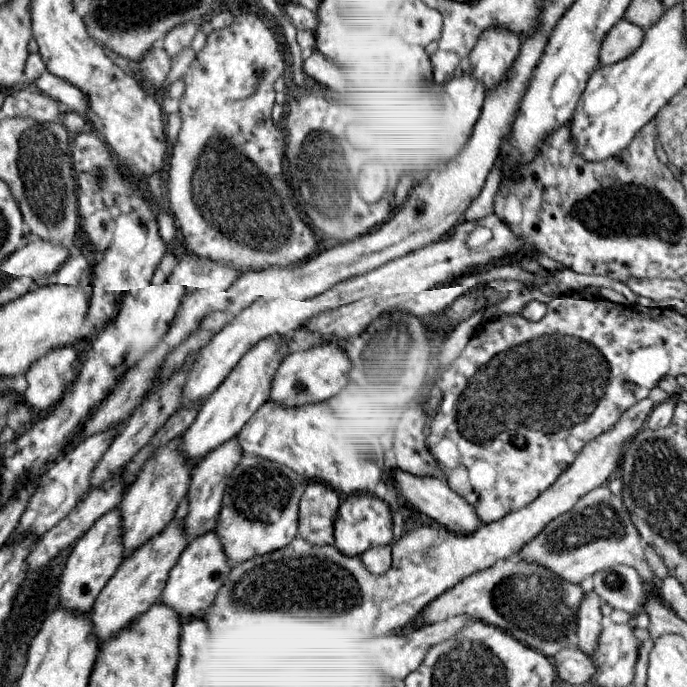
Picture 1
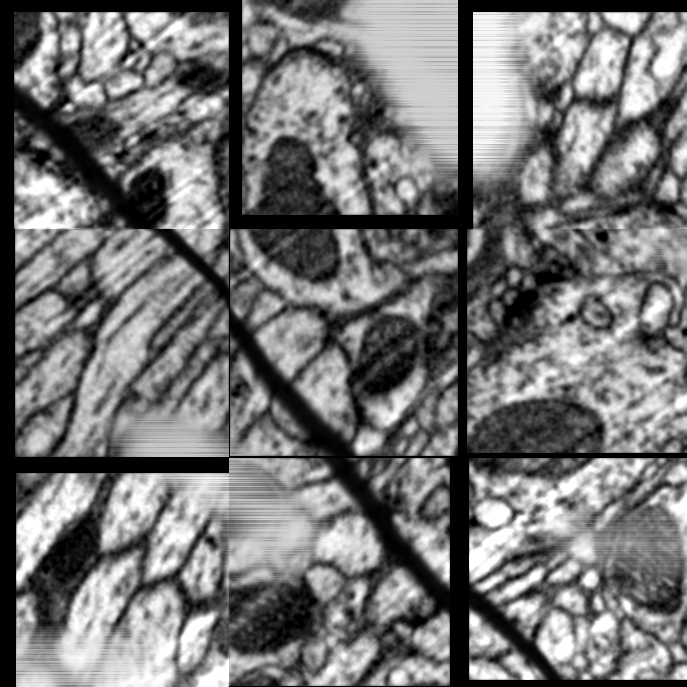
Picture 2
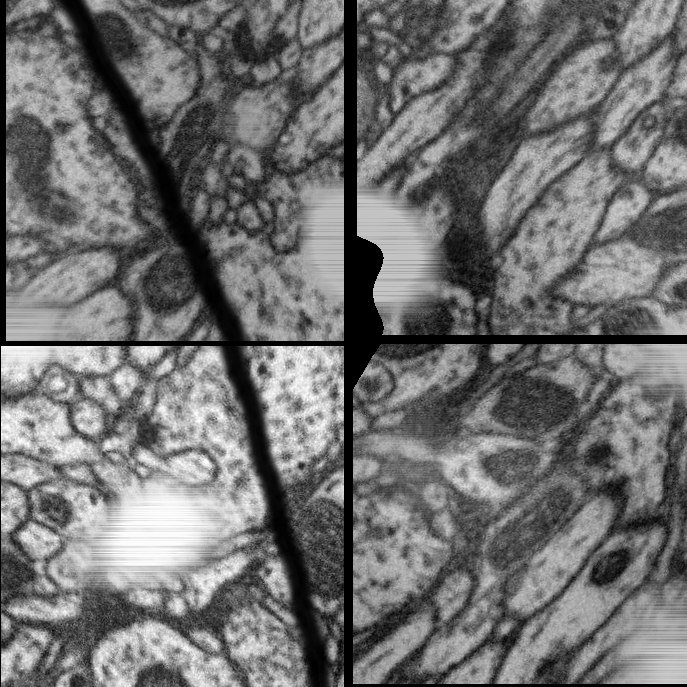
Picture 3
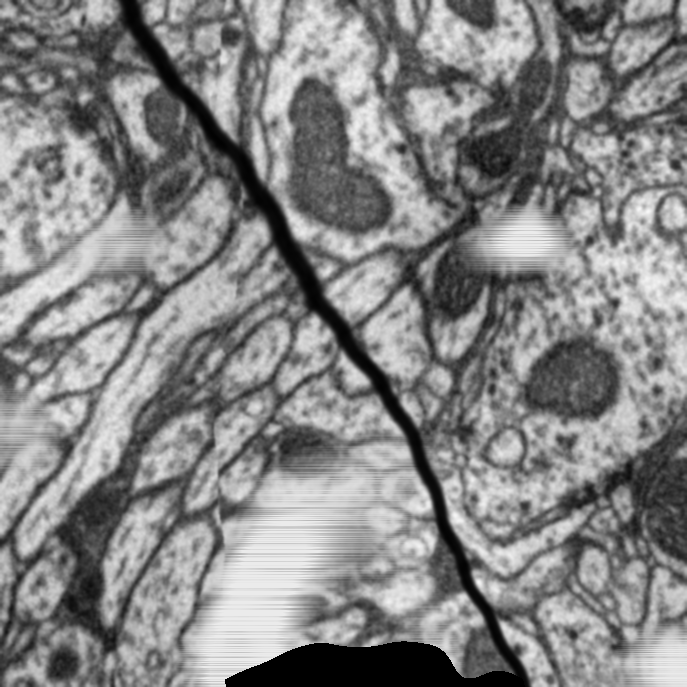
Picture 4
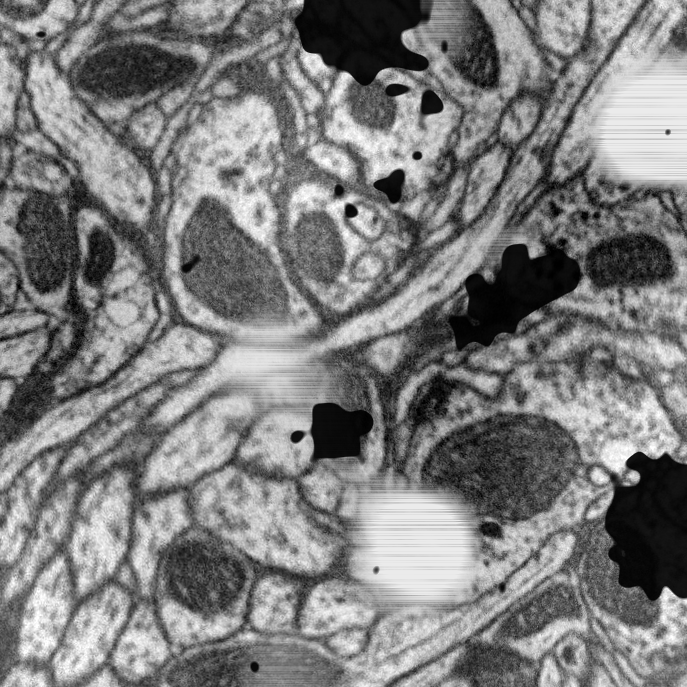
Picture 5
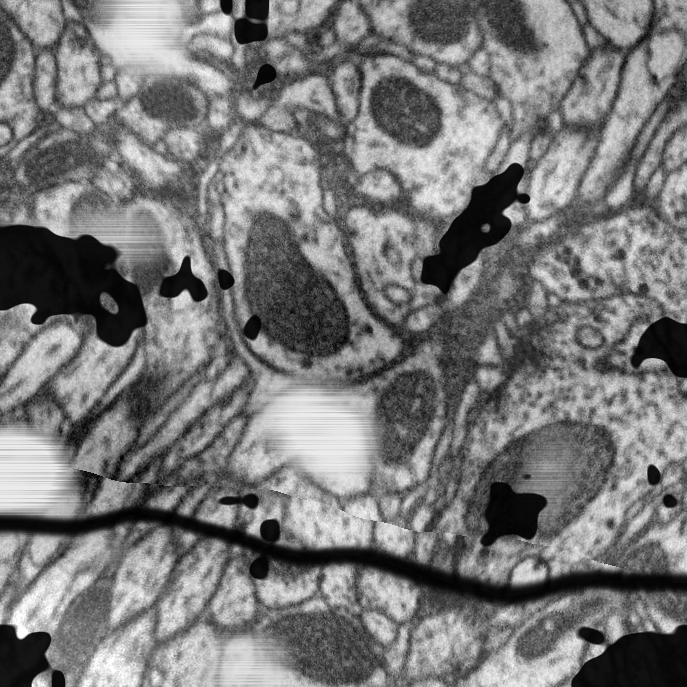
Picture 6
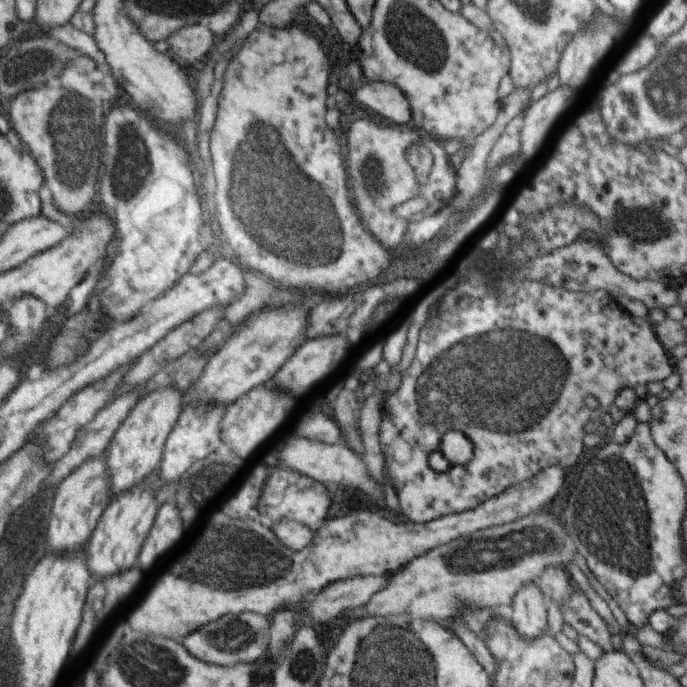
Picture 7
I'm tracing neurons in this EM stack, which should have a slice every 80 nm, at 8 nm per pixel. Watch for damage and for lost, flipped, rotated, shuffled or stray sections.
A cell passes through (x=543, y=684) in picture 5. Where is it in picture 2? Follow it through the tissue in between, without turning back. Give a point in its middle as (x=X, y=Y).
(x=554, y=637)

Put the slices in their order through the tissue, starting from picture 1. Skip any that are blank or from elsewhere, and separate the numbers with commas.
1, 5, 7, 6, 2, 4, 3

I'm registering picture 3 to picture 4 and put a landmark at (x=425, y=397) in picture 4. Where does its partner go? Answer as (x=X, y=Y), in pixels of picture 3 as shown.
(x=104, y=399)

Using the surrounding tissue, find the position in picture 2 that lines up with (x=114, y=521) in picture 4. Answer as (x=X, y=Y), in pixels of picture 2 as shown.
(x=88, y=560)

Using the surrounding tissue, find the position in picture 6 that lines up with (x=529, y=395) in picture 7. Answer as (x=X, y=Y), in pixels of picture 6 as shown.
(x=577, y=491)

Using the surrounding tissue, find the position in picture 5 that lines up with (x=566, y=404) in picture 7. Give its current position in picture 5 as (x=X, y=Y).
(x=575, y=481)

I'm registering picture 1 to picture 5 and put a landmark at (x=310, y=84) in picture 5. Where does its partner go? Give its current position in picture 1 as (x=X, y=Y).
(x=296, y=3)

